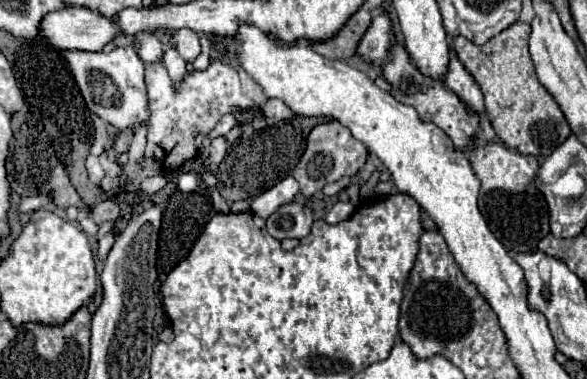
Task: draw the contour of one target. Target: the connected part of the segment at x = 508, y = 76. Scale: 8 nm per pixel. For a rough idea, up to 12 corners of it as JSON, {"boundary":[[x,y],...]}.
{"boundary":[[529,25],[451,47],[497,137],[549,157],[571,127],[539,83]]}

